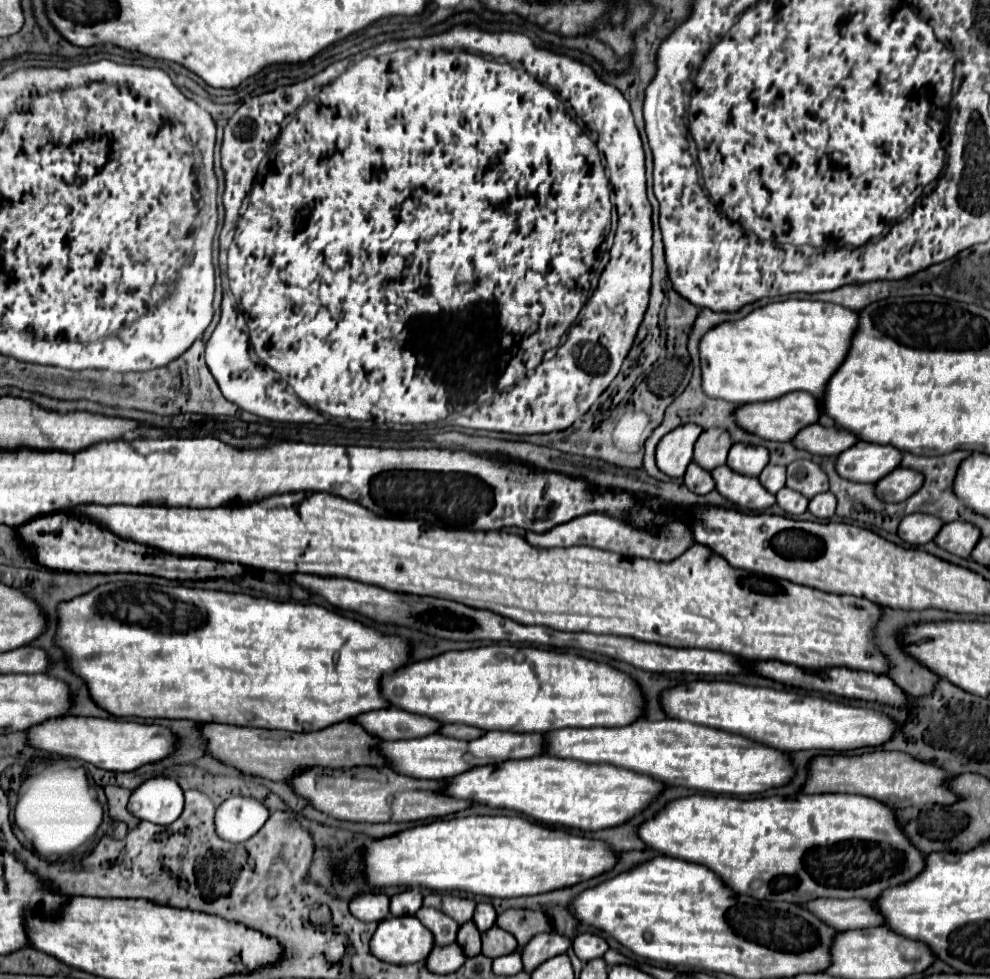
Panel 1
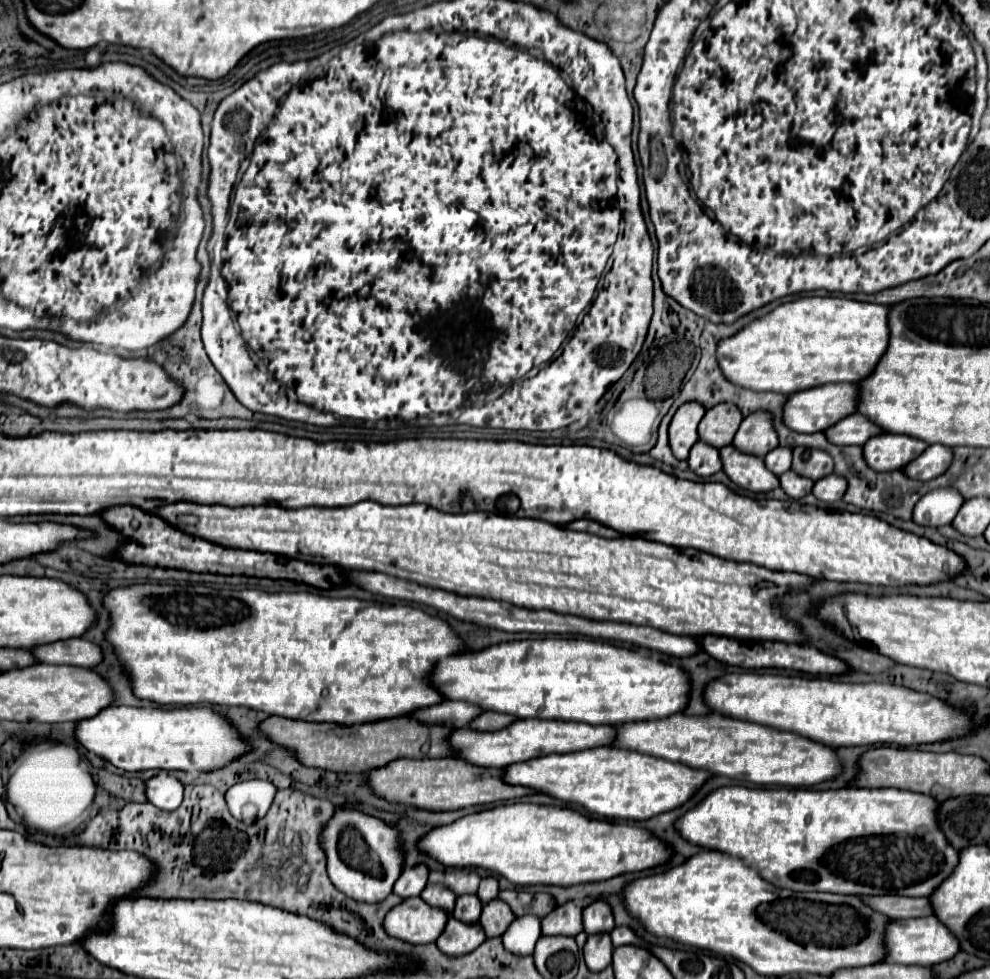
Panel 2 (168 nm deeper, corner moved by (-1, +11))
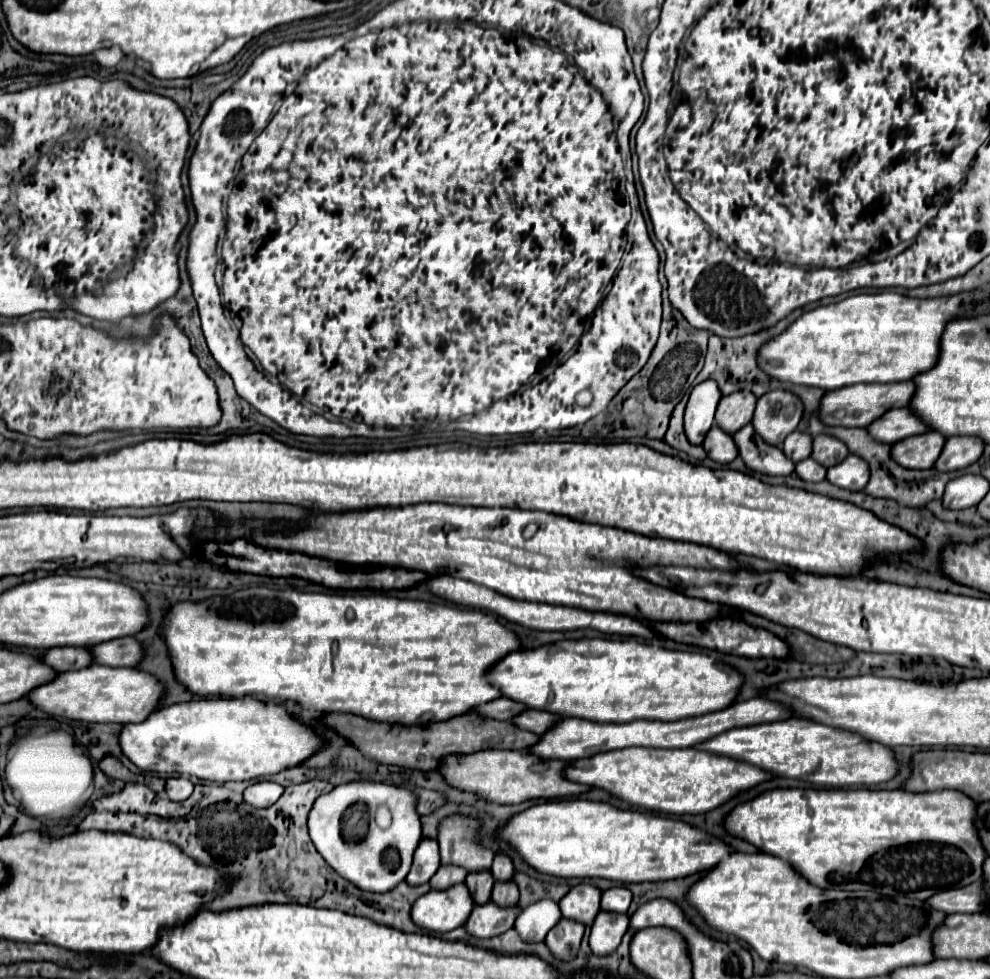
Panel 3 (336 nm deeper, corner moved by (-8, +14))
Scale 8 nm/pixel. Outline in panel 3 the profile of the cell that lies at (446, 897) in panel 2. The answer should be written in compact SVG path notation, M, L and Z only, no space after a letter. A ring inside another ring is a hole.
M440 866L438 872L430 880L430 886L434 890L446 890L448 886L454 886L454 884L464 882L466 874L468 872L466 870L460 870L458 866Z

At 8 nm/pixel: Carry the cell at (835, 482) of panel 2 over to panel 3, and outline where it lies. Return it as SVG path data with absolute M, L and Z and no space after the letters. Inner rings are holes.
M850 454L848 458L844 458L844 462L828 468L826 478L838 488L846 488L852 492L864 490L864 486L868 484L868 462L856 458L856 454Z

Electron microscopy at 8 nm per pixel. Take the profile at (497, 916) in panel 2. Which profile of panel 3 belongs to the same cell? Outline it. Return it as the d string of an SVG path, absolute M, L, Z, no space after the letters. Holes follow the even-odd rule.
M514 880L508 882L496 882L492 890L492 900L500 906L516 906L518 904L518 886Z

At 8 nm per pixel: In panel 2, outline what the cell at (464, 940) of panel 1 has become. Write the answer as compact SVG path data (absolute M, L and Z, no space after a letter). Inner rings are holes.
M463 895L463 897L457 897L453 917L463 921L463 923L477 923L481 909L483 909L483 905L481 905L477 895Z

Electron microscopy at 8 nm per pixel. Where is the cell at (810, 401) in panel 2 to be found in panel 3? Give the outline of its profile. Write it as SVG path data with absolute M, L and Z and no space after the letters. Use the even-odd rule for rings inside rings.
M892 382L892 384L854 384L848 388L832 390L822 398L820 418L828 426L870 426L886 410L906 408L908 398L912 398L912 382Z

